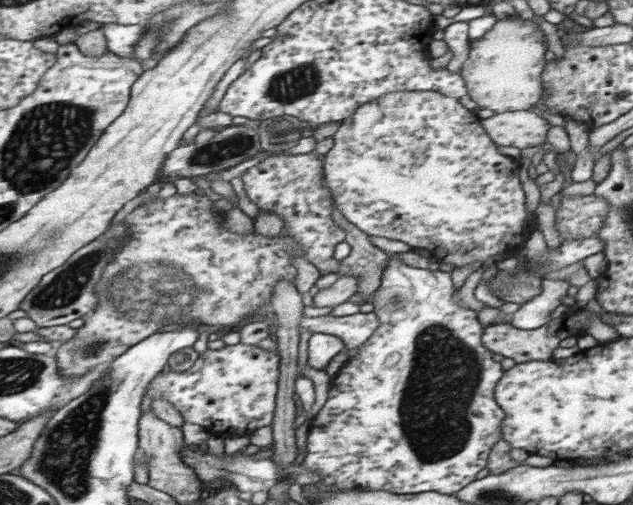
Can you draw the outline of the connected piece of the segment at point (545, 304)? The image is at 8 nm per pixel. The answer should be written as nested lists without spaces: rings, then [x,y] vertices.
[[[543,279],[542,292],[532,300],[521,305],[512,314],[510,323],[522,330],[535,329],[548,324],[552,319],[552,310],[558,308],[566,300],[571,284],[565,280]]]

